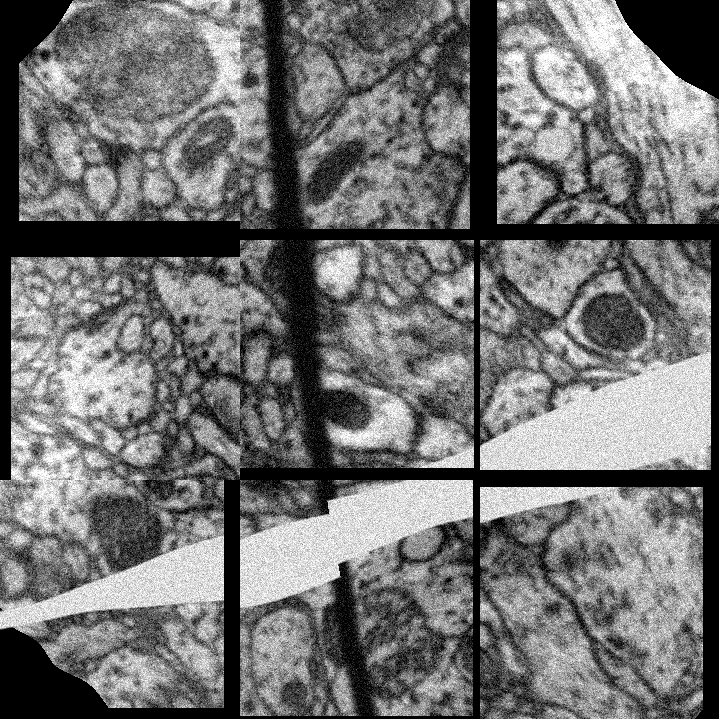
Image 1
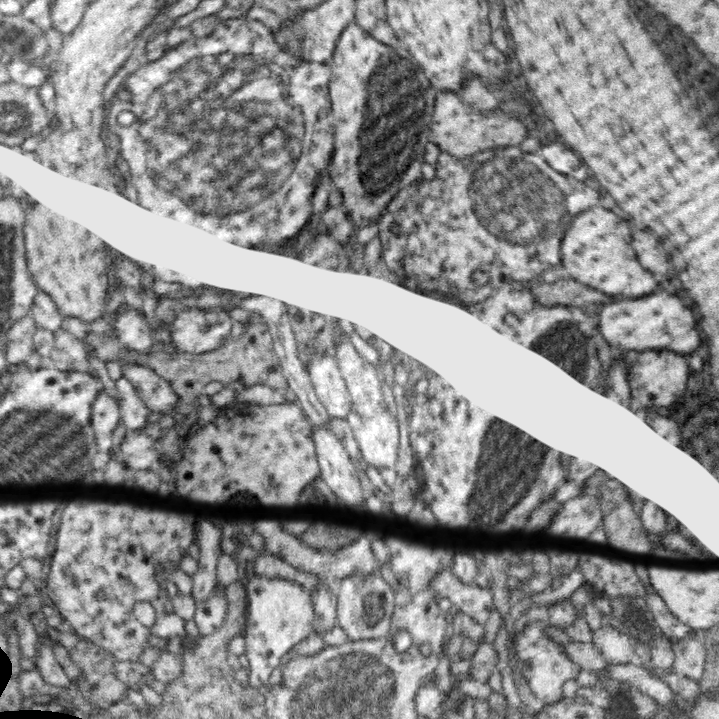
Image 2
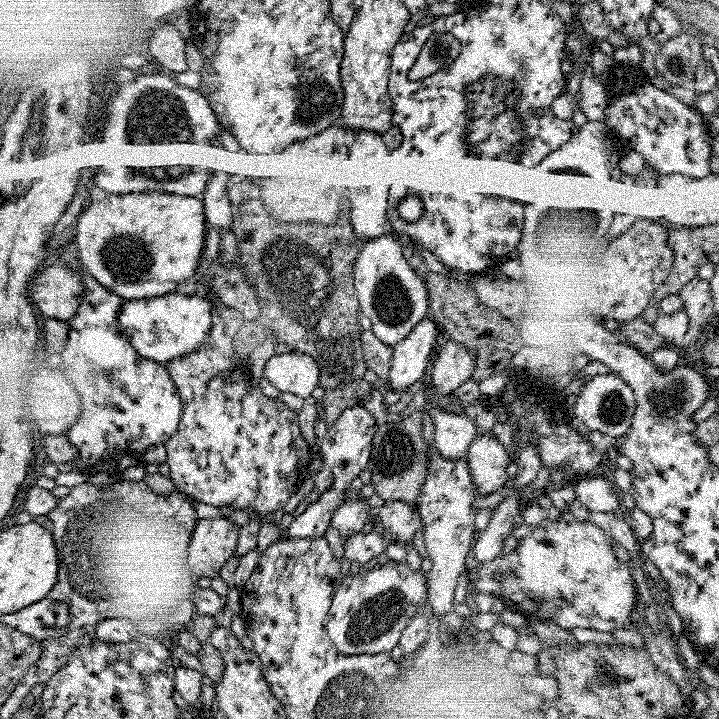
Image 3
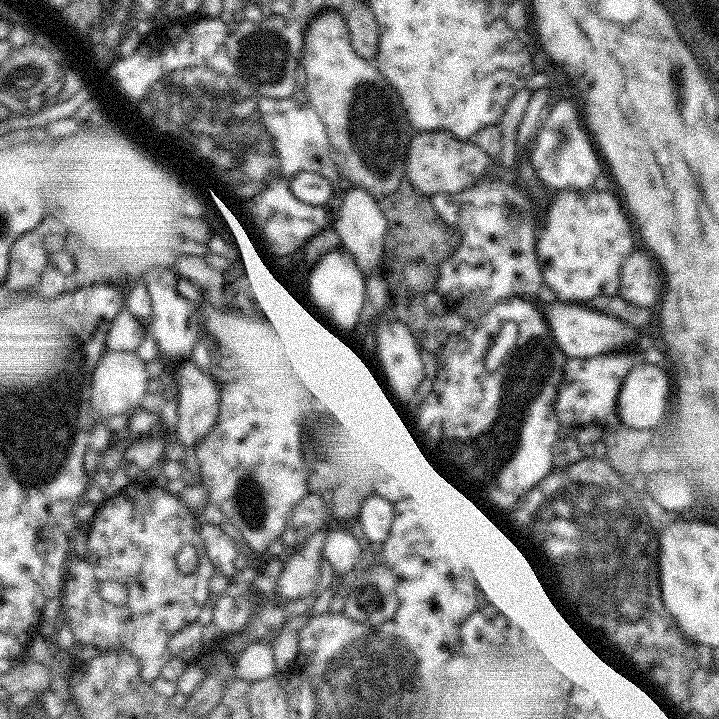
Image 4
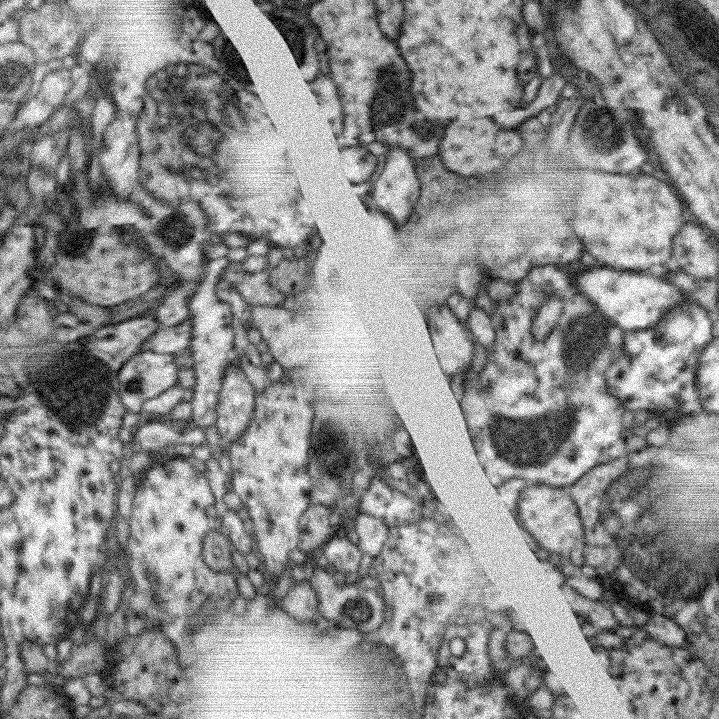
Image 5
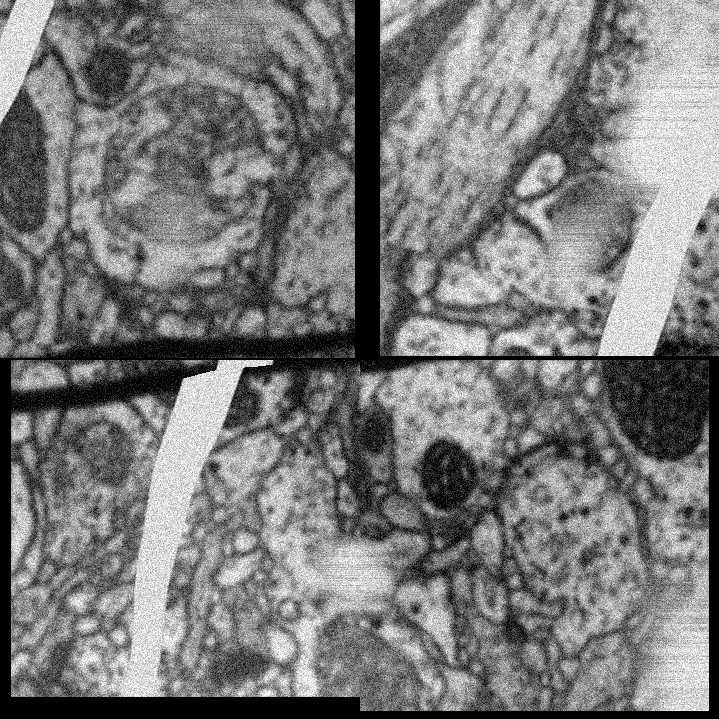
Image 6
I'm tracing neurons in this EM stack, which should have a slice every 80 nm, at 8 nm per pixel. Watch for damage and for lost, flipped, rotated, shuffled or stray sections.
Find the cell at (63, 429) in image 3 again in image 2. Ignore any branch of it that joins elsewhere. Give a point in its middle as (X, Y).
(656, 378)

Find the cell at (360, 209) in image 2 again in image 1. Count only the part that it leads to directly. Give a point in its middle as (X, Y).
(537, 610)

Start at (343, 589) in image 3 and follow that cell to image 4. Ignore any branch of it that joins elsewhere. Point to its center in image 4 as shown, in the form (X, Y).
(374, 601)

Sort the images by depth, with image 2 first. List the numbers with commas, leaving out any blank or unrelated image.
2, 6, 4, 5, 1, 3

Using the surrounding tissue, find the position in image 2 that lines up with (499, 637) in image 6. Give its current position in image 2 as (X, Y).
(210, 648)

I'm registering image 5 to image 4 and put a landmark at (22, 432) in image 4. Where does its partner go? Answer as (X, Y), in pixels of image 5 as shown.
(60, 406)

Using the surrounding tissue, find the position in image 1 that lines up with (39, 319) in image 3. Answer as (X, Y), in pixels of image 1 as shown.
(622, 141)

